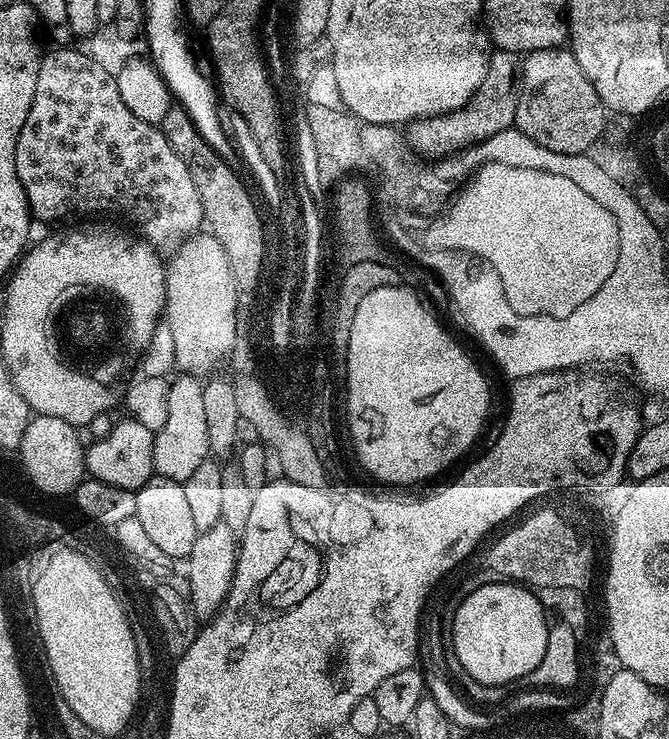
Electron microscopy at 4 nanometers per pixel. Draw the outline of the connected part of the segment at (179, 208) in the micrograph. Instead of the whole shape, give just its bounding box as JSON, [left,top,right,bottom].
[16,48,204,248]

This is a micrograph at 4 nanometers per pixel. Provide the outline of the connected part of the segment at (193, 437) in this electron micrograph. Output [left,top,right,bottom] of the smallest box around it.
[153,374,209,483]

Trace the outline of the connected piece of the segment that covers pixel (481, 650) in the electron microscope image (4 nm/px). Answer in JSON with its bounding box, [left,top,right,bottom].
[453,582,550,686]

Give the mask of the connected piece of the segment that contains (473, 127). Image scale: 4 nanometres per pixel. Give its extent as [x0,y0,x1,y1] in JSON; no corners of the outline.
[407,51,518,158]

